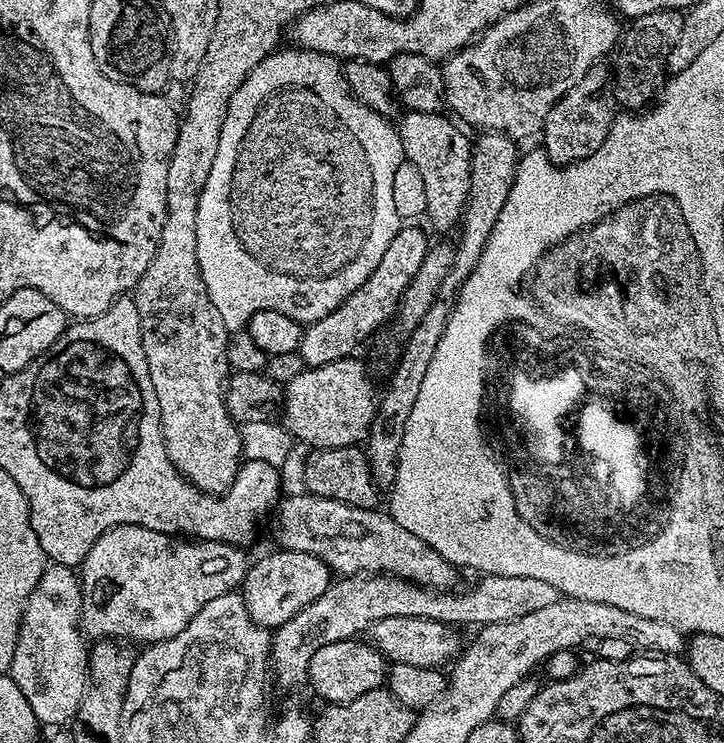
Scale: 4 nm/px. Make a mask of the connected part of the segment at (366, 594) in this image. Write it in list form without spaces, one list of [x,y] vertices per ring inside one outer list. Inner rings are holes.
[[[387,574],[333,579],[326,591],[310,602],[310,606],[298,610],[290,622],[272,632],[271,675],[275,683],[277,680],[284,688],[307,685],[310,658],[314,658],[317,650],[322,650],[322,646],[330,646],[330,642],[359,637],[367,633],[374,622],[382,622],[382,618],[426,618],[449,626],[483,626],[523,618],[526,614],[542,610],[562,599],[557,588],[538,578],[484,574],[477,580],[480,580],[477,584],[460,592],[423,588],[421,584]]]

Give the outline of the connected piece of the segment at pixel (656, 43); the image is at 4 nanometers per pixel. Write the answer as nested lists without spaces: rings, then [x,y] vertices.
[[[675,8],[654,10],[652,14],[642,14],[623,29],[618,41],[616,68],[612,72],[612,89],[617,105],[624,110],[644,110],[657,99],[661,91],[670,50],[682,34],[684,12]]]

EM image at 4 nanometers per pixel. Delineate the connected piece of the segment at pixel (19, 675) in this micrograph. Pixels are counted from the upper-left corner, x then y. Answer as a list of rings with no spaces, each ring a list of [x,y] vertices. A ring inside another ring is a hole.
[[[49,563],[28,599],[10,669],[12,680],[44,726],[64,726],[75,721],[84,691],[88,689],[90,648],[80,631],[81,606],[79,575],[66,566]]]

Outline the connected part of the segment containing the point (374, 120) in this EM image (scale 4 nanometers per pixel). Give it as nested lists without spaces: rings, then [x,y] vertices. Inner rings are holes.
[[[277,50],[262,62],[258,62],[258,66],[254,66],[254,70],[246,78],[246,82],[238,86],[234,98],[230,98],[230,106],[224,123],[225,129],[248,129],[245,130],[244,137],[240,141],[232,138],[229,133],[224,133],[222,138],[218,138],[218,154],[214,154],[214,166],[210,166],[210,178],[206,178],[202,198],[198,198],[198,266],[206,282],[210,302],[218,306],[218,314],[222,314],[222,322],[226,322],[230,330],[243,329],[248,319],[258,314],[258,310],[278,310],[278,314],[293,316],[299,321],[303,321],[304,316],[308,316],[309,321],[326,318],[344,300],[348,300],[358,290],[358,286],[362,286],[362,282],[370,278],[370,274],[374,274],[378,262],[382,262],[382,254],[386,254],[386,246],[394,242],[394,238],[400,233],[402,227],[398,210],[394,210],[394,182],[390,182],[390,204],[384,208],[384,212],[376,210],[380,206],[378,206],[378,190],[374,182],[374,172],[392,172],[392,168],[398,168],[400,164],[405,163],[399,131],[393,125],[391,128],[388,125],[391,123],[385,117],[370,110],[362,102],[358,102],[356,95],[348,88],[343,67],[333,57],[307,50],[284,51]],[[292,92],[308,92],[314,98],[318,98],[324,104],[324,108],[330,108],[332,112],[336,112],[342,118],[342,122],[346,122],[352,128],[352,132],[356,132],[366,152],[360,152],[360,148],[356,148],[356,140],[352,140],[352,136],[348,136],[348,132],[340,128],[340,120],[336,120],[336,116],[328,116],[328,124],[312,124],[312,120],[308,120],[308,112],[288,112],[288,108],[292,108]],[[280,96],[284,96],[284,112],[280,112]],[[364,154],[368,156],[374,172],[368,172],[368,164],[364,164]]]

